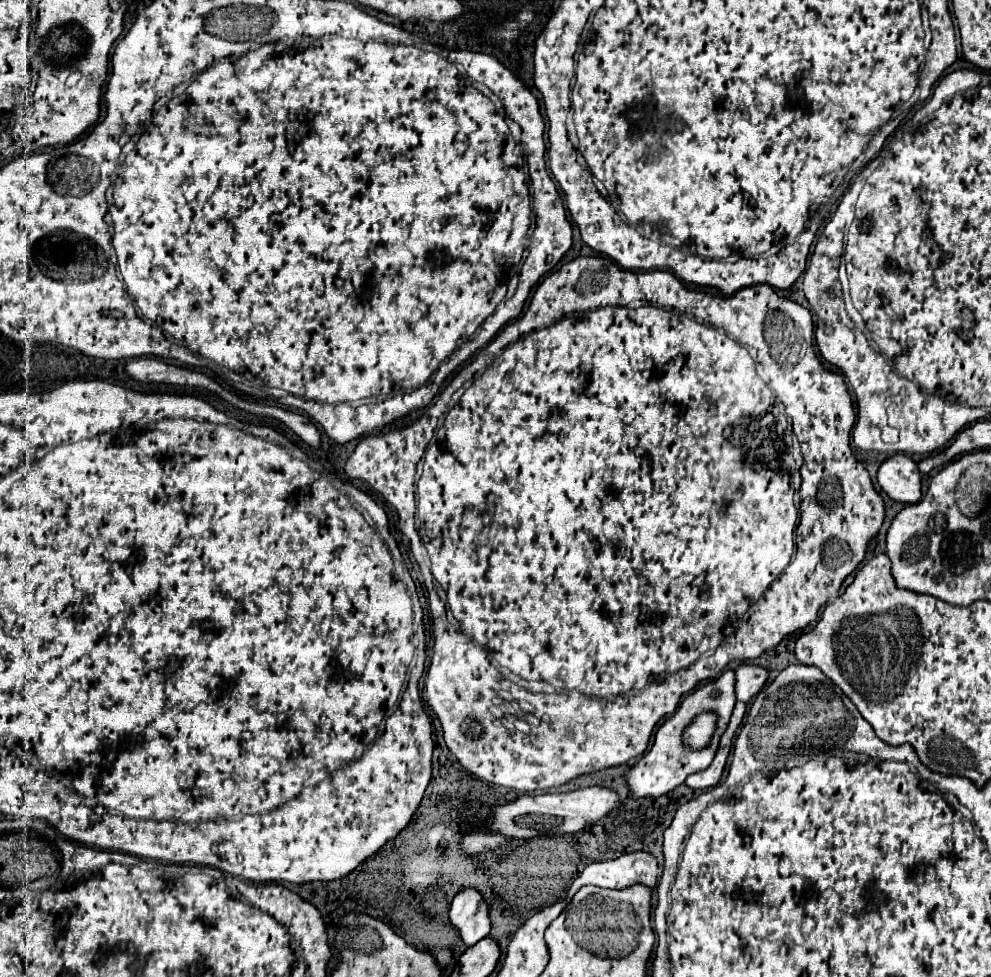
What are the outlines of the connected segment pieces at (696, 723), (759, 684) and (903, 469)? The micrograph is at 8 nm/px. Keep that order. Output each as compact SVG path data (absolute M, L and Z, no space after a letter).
M700 712L692 718L692 722L684 728L682 742L690 750L702 750L710 744L718 724L718 714L716 712Z
M742 662L736 668L736 698L740 702L750 702L766 684L770 670L764 666Z
M894 454L886 458L878 470L880 488L898 502L918 502L922 496L920 490L920 472L916 462L906 454Z

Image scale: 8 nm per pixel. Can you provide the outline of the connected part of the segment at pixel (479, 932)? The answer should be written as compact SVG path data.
M464 888L454 896L450 906L450 922L460 930L466 946L476 944L490 934L490 910L476 888Z

